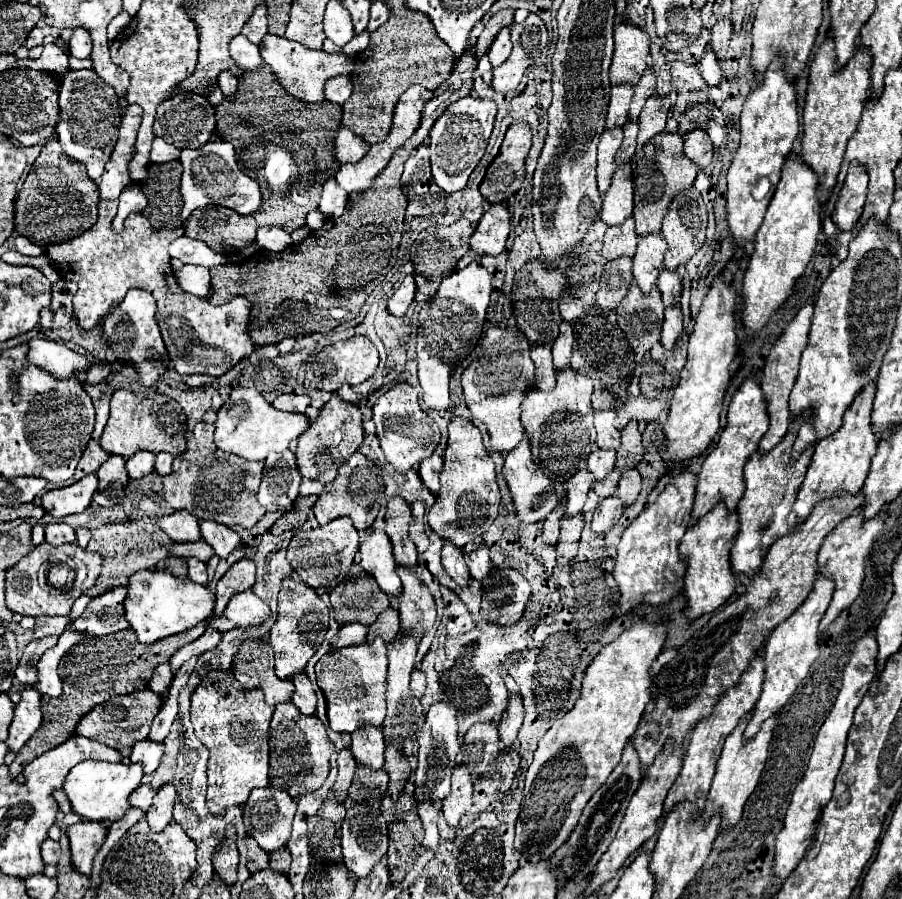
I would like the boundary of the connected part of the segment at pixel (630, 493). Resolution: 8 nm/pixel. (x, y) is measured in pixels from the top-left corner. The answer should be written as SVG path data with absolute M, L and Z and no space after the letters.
M636 468L622 472L618 482L618 496L624 500L624 504L632 504L640 492L640 472Z

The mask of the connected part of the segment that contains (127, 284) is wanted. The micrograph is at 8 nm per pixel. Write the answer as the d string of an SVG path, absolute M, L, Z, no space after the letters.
M100 200L98 204L100 216L98 216L98 222L90 230L86 230L84 234L72 240L66 240L62 244L52 244L46 248L52 268L56 268L64 280L72 280L78 284L78 292L74 296L74 318L78 320L78 326L82 330L92 330L96 324L100 324L108 316L108 312L112 312L124 300L130 288L140 288L140 290L150 292L156 300L156 320L158 320L166 350L170 354L170 360L178 374L222 376L242 358L248 358L254 352L252 338L248 336L248 318L250 318L248 300L234 298L222 306L214 306L206 298L198 298L194 294L184 292L176 282L168 254L169 245L184 234L184 228L154 230L142 214L130 214L124 220L122 232L114 232L112 220L116 216L116 208L118 208L118 200Z

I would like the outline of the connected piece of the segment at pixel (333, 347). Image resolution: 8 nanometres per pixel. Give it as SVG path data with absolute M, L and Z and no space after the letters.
M352 336L348 340L340 340L324 346L306 366L304 386L310 390L326 390L336 392L342 384L362 384L368 380L378 368L378 350L366 336Z

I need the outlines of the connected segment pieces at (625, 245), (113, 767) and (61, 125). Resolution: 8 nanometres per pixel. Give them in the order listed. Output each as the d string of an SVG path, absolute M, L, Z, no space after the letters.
M634 218L624 220L620 226L610 226L604 236L602 256L606 260L614 260L618 256L634 256L638 244L638 234L634 232Z
M80 762L76 764L66 780L64 780L64 792L72 804L72 810L84 818L84 820L96 820L96 822L116 822L116 818L122 818L128 810L128 796L132 790L140 786L142 780L142 768L140 764L110 764L110 762Z
M70 70L64 74L62 86L58 88L58 106L60 106L60 120L58 120L58 140L64 152L84 162L88 168L88 176L92 180L100 180L104 172L104 164L110 160L112 148L118 140L120 128L120 98L116 96L114 88L100 80L94 70Z

